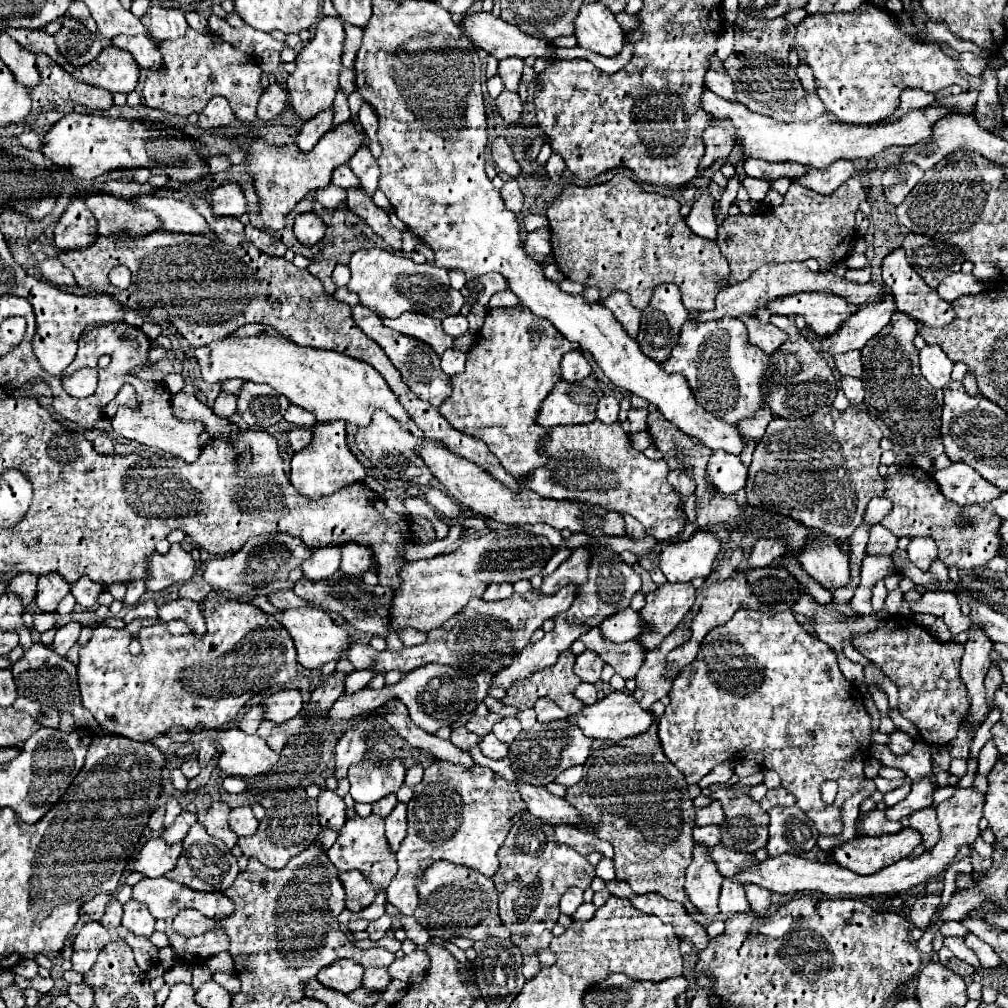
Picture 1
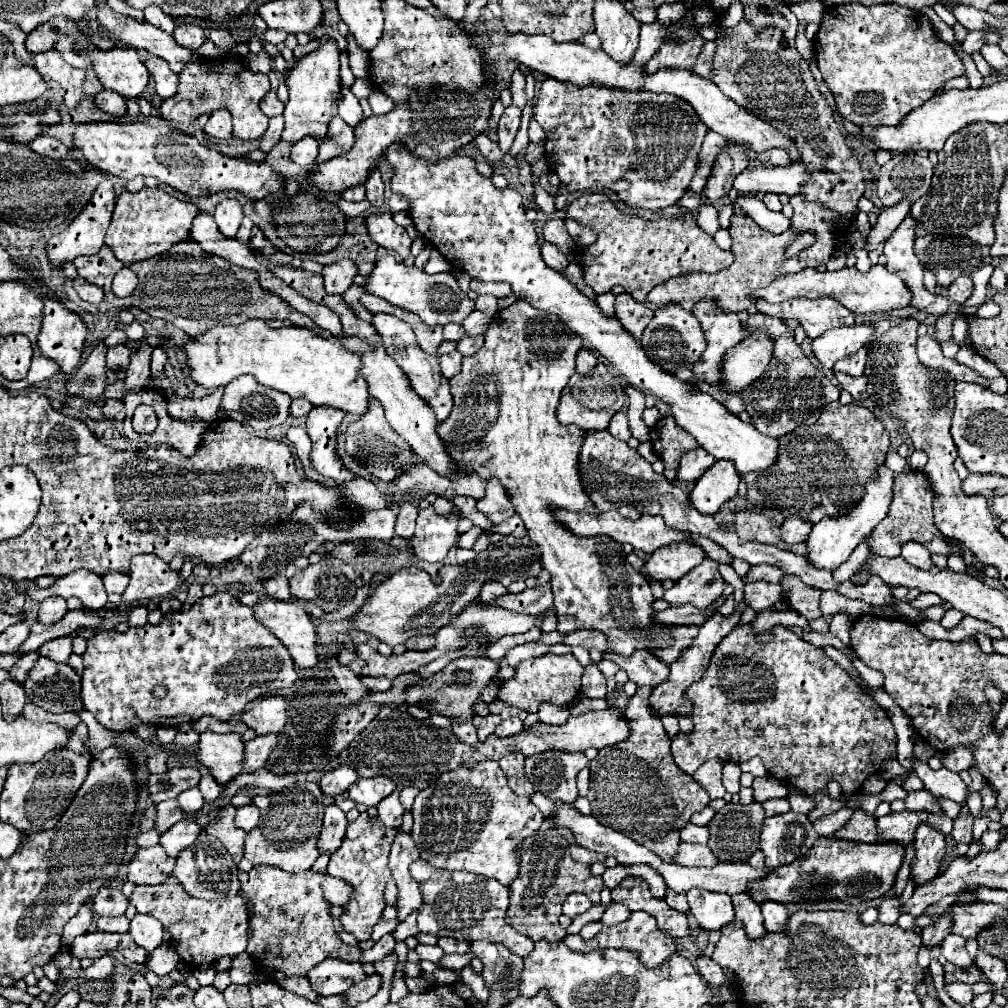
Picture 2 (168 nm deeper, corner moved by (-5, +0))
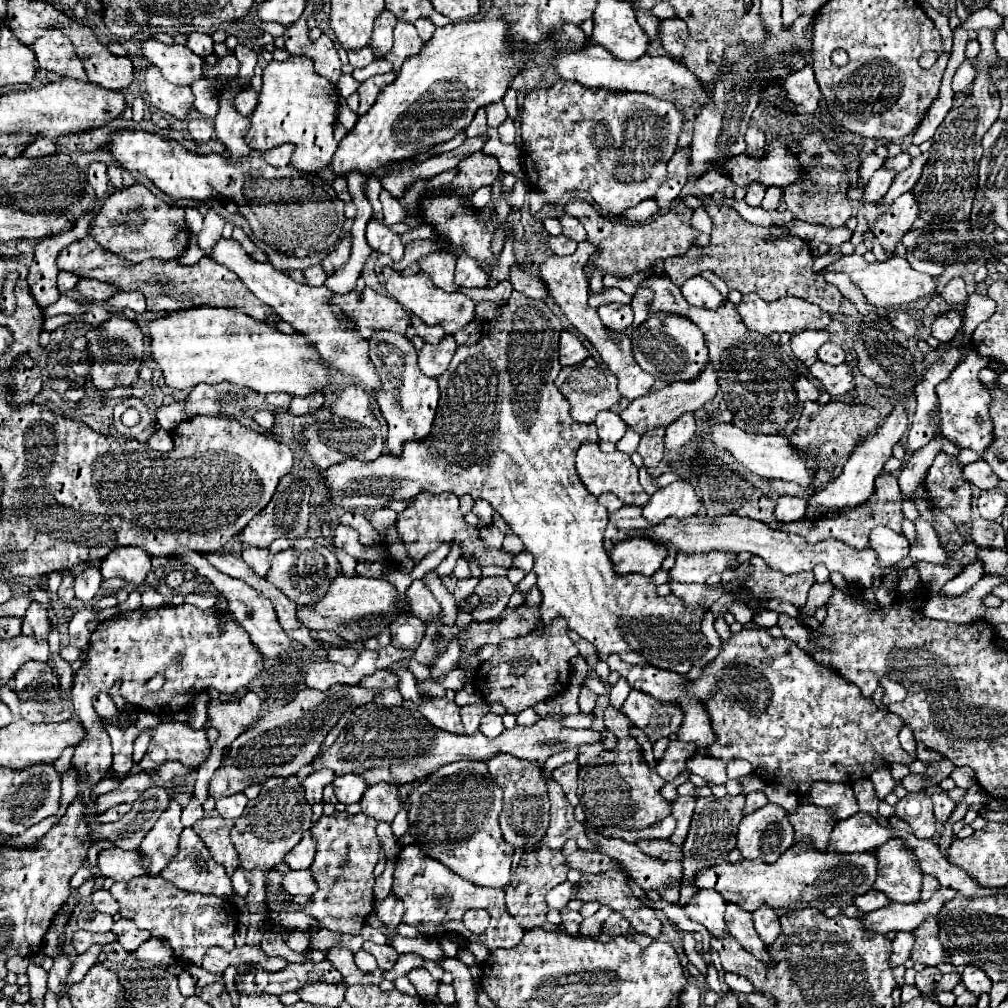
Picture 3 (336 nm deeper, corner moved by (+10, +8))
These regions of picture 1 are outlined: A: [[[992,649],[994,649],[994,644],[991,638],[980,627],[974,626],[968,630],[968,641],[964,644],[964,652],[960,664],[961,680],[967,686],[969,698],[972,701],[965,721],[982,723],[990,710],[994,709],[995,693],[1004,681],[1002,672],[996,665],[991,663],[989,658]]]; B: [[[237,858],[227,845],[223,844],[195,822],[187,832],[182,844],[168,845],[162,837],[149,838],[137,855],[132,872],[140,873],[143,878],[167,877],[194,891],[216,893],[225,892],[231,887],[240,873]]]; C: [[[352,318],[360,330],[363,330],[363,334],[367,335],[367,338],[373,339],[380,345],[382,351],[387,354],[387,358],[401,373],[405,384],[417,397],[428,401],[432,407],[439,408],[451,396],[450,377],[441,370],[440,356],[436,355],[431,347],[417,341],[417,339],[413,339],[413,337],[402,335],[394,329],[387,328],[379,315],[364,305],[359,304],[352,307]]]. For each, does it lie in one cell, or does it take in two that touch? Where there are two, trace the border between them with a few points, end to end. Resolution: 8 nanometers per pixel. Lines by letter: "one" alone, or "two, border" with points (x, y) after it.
A: two, border (991, 663), (983, 679), (986, 704), (990, 709)
B: two, border (182, 844), (174, 867), (163, 875)
C: one

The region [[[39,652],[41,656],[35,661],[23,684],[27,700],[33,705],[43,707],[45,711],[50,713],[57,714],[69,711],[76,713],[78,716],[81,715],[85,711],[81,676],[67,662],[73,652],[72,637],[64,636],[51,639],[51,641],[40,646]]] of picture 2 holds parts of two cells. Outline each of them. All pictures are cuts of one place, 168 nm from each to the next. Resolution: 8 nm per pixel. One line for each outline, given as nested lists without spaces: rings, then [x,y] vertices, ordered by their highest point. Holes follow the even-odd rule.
[[[71,636],[51,639],[40,646],[39,652],[41,656],[52,659],[52,661],[67,663],[73,652],[73,639]]]
[[[40,656],[30,669],[27,679],[23,684],[27,700],[33,705],[43,707],[50,713],[74,712],[81,715],[85,709],[83,707],[83,684],[81,676],[76,673],[73,667],[67,663],[58,663],[46,657]]]

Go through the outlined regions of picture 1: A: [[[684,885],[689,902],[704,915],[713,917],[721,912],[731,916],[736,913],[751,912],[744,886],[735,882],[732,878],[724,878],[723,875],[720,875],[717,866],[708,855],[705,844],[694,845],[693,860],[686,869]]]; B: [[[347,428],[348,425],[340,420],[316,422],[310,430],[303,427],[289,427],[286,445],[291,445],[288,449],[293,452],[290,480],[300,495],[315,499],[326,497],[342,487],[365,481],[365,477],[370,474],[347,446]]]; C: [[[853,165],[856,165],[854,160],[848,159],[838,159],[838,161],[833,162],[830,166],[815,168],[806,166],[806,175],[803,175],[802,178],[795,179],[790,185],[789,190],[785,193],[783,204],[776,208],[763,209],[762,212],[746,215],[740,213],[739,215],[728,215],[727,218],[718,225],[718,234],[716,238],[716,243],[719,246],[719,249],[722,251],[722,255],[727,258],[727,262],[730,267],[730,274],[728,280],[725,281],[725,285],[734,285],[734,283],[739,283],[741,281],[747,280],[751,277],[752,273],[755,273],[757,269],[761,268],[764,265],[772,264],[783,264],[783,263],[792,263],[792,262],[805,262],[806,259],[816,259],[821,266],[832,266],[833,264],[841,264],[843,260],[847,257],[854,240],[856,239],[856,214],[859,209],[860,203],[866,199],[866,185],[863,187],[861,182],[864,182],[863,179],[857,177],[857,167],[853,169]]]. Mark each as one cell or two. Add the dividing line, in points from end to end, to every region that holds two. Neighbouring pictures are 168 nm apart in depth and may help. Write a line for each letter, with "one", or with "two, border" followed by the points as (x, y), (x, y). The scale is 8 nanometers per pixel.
A: two, border (724, 878), (717, 901), (720, 911)
B: two, border (310, 430), (308, 444), (293, 453)
C: two, border (856, 176), (850, 176), (830, 194), (822, 194), (807, 186), (793, 182)

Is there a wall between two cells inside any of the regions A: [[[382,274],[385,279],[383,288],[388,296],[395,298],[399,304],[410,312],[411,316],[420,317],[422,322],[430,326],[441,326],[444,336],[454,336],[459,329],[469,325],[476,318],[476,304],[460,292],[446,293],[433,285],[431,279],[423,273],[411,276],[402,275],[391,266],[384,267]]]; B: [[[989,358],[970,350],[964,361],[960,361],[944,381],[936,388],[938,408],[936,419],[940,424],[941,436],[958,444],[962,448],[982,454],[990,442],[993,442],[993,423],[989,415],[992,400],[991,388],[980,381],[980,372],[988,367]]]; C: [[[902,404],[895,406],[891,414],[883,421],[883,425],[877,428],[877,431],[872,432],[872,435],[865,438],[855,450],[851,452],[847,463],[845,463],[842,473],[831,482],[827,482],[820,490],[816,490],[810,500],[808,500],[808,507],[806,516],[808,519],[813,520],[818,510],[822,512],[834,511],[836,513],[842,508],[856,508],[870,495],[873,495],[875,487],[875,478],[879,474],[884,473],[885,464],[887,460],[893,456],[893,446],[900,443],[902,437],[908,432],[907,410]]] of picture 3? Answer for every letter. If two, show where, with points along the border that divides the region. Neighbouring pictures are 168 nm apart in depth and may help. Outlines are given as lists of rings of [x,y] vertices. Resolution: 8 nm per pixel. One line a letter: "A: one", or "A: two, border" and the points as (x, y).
A: one
B: one
C: one

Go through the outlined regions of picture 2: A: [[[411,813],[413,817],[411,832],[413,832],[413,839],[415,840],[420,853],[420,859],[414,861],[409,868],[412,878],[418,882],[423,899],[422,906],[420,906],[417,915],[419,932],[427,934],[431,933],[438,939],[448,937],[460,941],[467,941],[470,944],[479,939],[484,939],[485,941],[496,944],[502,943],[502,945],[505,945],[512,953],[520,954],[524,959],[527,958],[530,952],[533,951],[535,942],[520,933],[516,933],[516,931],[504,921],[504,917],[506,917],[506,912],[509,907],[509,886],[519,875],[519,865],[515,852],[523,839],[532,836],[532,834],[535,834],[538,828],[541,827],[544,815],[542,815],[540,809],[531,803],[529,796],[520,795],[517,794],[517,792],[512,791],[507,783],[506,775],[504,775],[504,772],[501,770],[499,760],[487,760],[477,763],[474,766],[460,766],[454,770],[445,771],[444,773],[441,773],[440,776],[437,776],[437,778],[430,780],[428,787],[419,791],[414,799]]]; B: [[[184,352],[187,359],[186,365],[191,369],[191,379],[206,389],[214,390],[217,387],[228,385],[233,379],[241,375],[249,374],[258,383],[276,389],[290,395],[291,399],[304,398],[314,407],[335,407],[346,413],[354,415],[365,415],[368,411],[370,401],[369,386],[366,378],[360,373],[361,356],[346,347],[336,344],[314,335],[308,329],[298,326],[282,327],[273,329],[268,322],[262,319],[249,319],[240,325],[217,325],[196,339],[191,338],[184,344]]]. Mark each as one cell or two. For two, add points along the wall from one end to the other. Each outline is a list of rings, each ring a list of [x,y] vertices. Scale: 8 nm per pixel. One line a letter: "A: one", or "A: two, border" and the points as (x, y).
A: two, border (420, 859), (438, 868), (475, 872), (488, 878), (492, 877), (508, 886)
B: one

